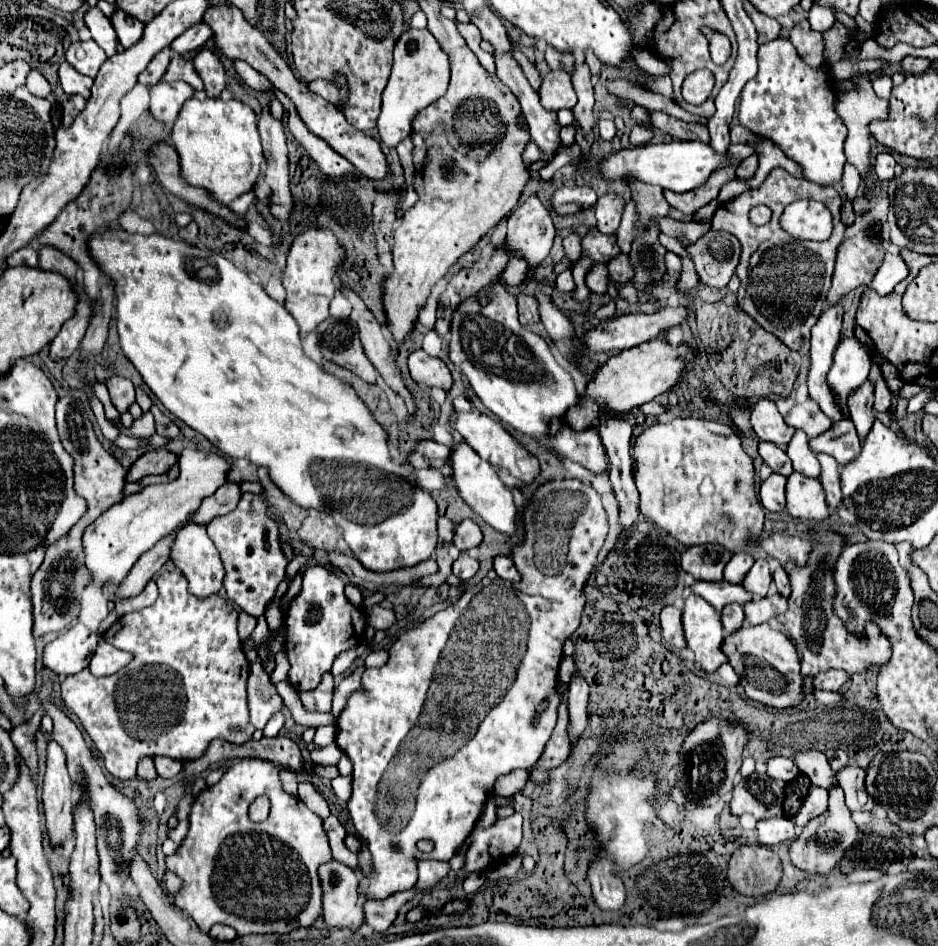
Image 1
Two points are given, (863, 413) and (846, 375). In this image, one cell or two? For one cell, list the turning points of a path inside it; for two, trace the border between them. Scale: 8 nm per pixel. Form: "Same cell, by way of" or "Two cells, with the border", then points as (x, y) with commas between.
Two cells, with the border (850, 420), (848, 399), (852, 396), (852, 393), (856, 392), (856, 389), (859, 389), (868, 380)

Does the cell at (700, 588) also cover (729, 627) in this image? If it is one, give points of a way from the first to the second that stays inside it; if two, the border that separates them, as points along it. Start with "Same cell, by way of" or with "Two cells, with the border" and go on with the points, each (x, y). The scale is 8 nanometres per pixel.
Two cells, with the border (721, 612), (724, 607), (727, 607), (729, 604), (732, 603), (737, 603), (743, 606)

